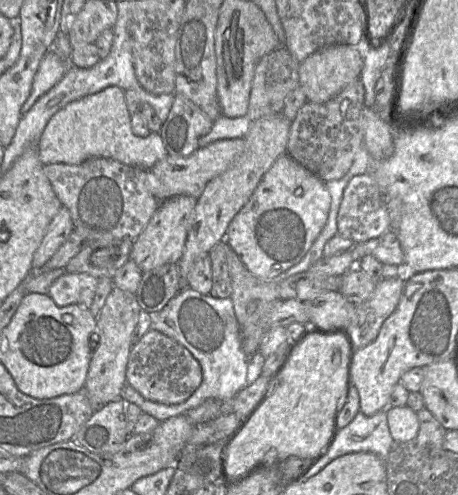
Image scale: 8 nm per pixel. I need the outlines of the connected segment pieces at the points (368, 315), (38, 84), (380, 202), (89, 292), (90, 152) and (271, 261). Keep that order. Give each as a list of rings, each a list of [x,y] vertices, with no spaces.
[[[396,276],[381,278],[372,296],[355,307],[355,314],[347,327],[353,354],[373,342],[383,322],[394,312],[405,288],[405,281]]]
[[[48,51],[44,55],[33,78],[30,95],[21,107],[21,116],[62,78],[70,65],[70,60],[62,60],[53,51]]]
[[[369,172],[354,176],[345,187],[337,215],[337,228],[339,235],[354,243],[376,238],[391,230],[391,219],[381,189]]]
[[[66,272],[52,283],[48,295],[60,307],[75,304],[89,309],[97,284],[98,279],[87,273]]]
[[[109,86],[70,102],[56,112],[42,133],[37,152],[43,165],[80,164],[87,159],[103,157],[145,170],[168,155],[159,133],[150,132],[146,137],[139,137],[132,132],[124,90],[118,86]]]
[[[283,154],[231,220],[225,241],[253,275],[262,280],[274,280],[305,256],[326,224],[330,204],[331,196],[325,182]]]

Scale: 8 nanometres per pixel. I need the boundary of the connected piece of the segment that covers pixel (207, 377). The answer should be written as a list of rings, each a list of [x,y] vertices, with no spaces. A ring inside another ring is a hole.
[[[187,287],[179,291],[178,294],[173,297],[161,311],[150,314],[152,320],[151,328],[161,332],[186,347],[198,360],[203,376],[202,382],[195,392],[186,401],[179,404],[163,404],[150,401],[144,398],[132,386],[125,385],[120,395],[120,399],[124,400],[126,403],[136,404],[143,413],[153,416],[160,423],[174,416],[184,415],[187,411],[198,407],[208,399],[217,399],[221,402],[231,400],[240,390],[255,382],[261,375],[266,357],[260,352],[248,357],[243,351],[241,342],[241,327],[237,321],[231,298],[215,298],[210,294],[203,295]]]

